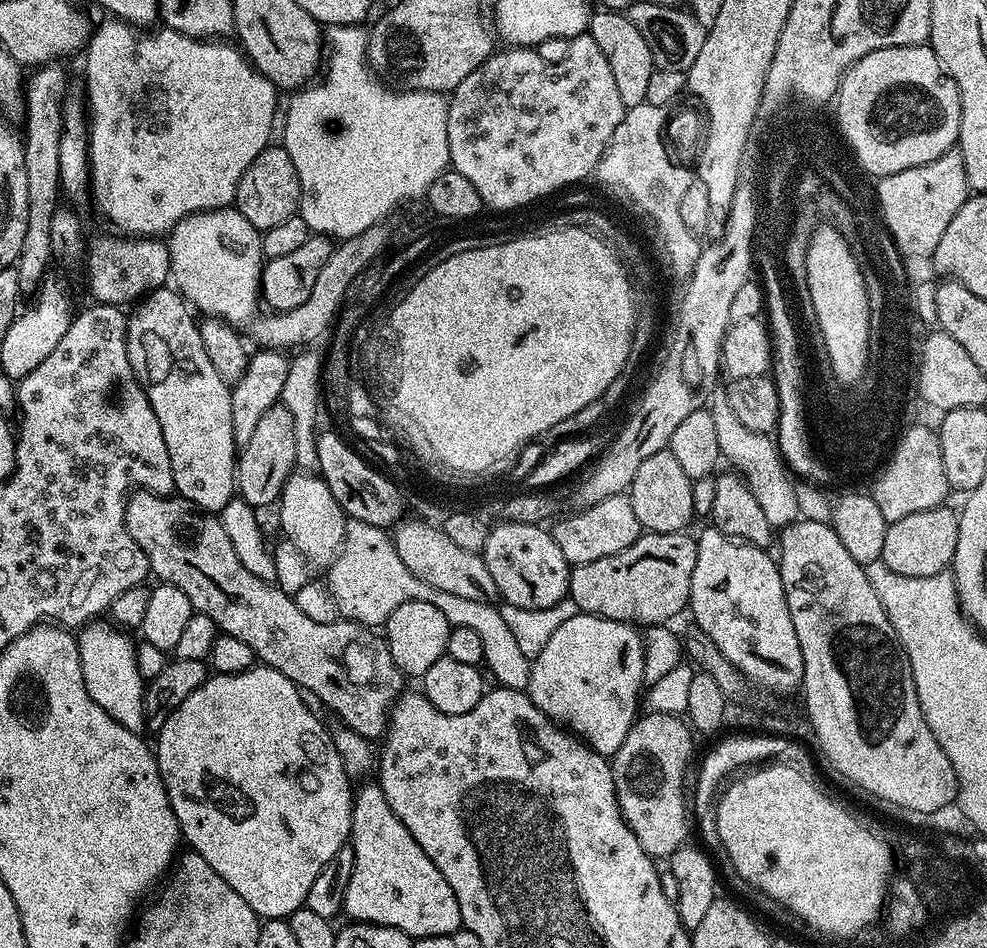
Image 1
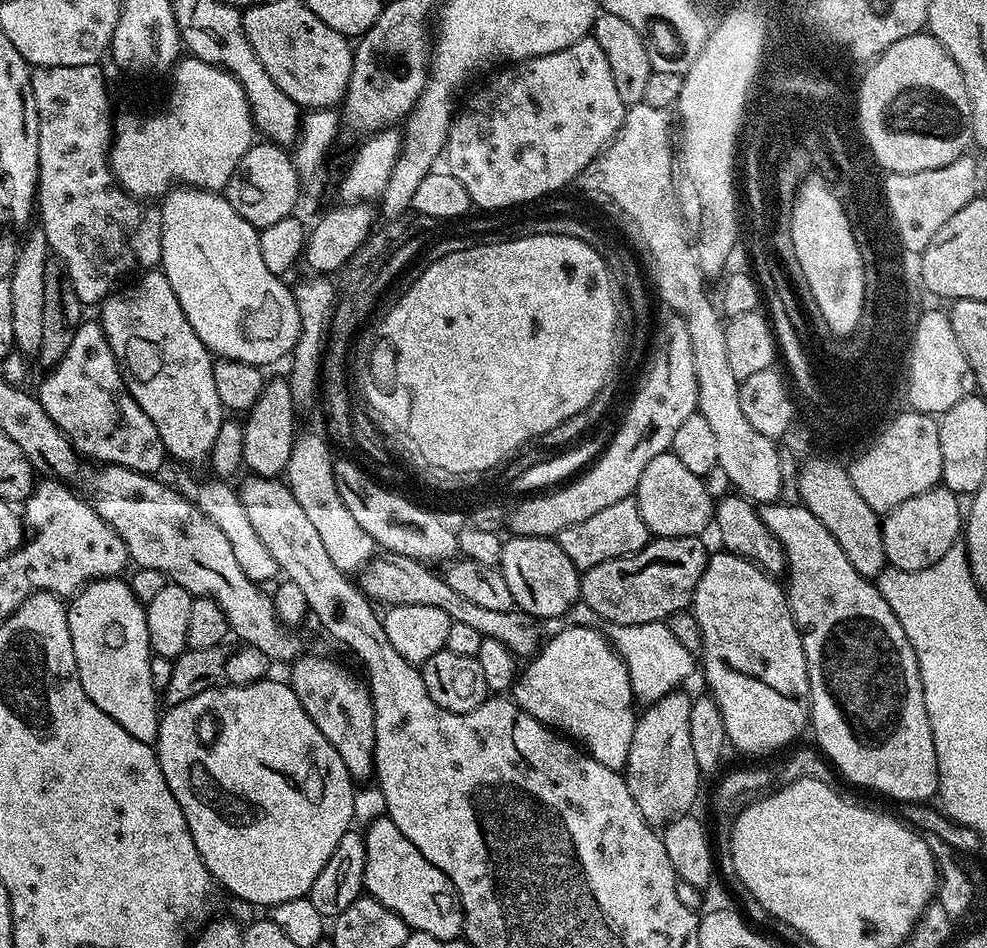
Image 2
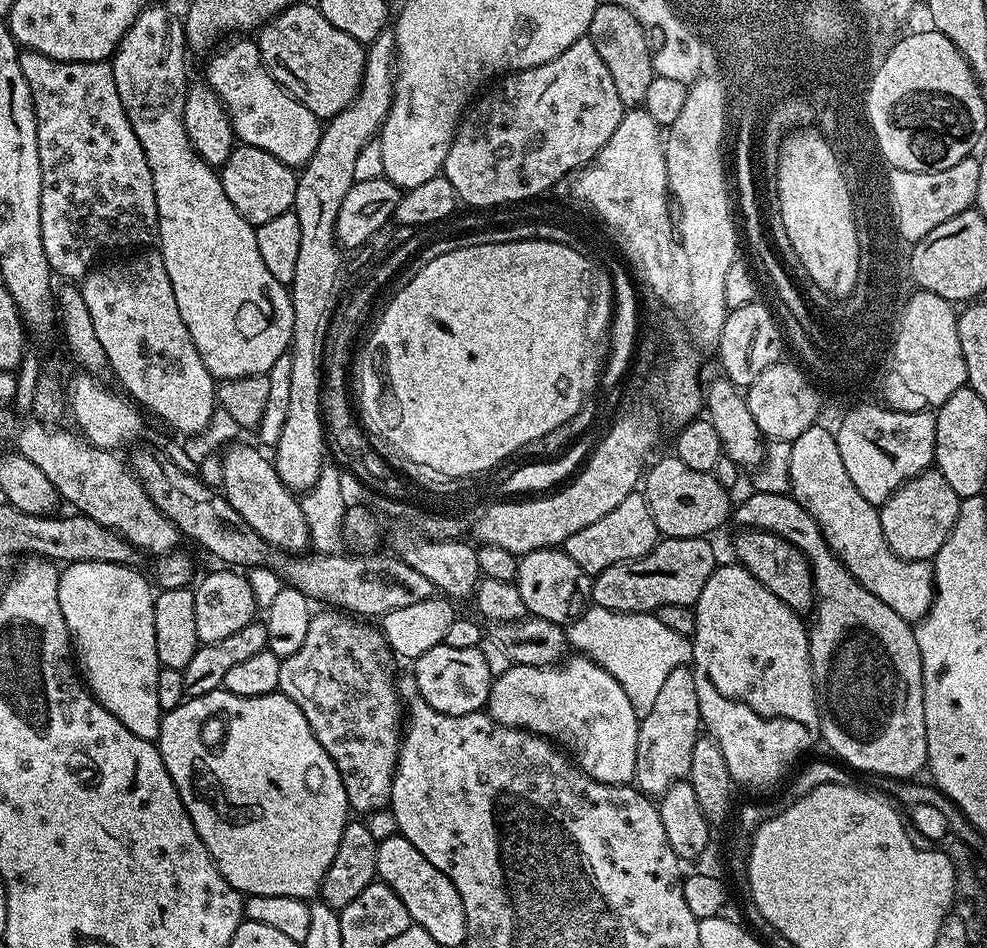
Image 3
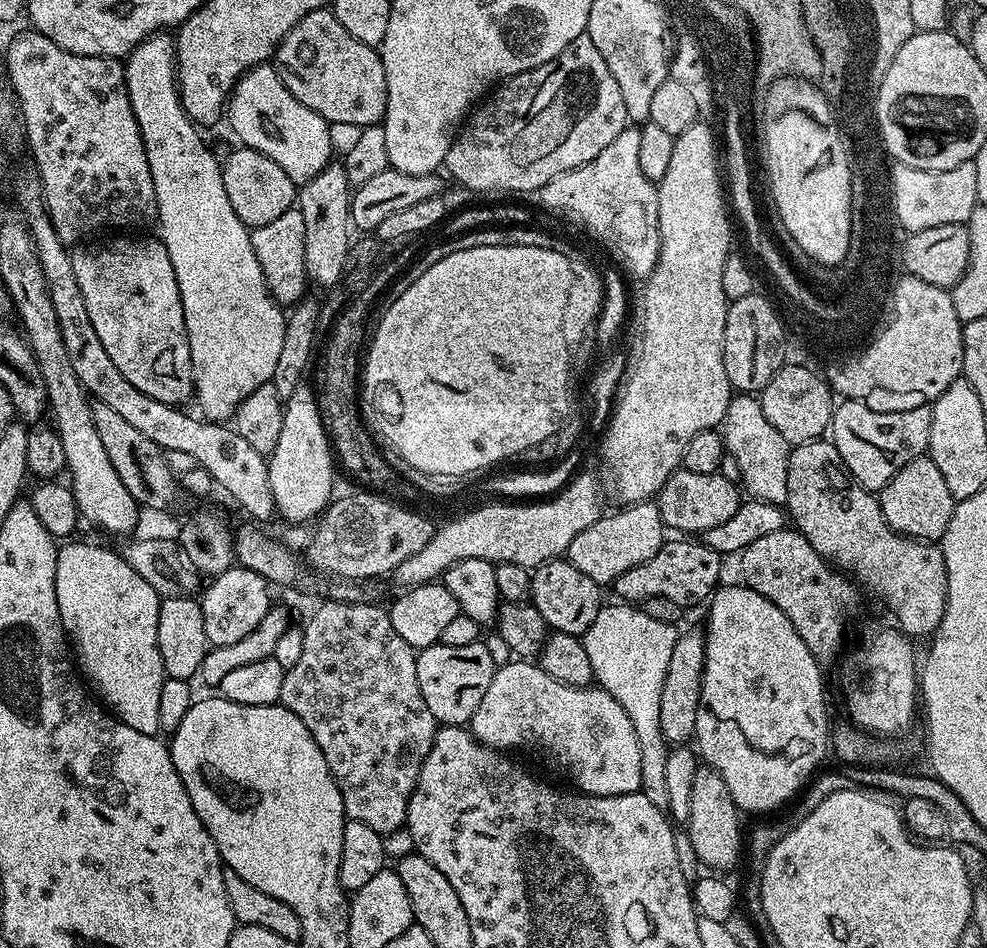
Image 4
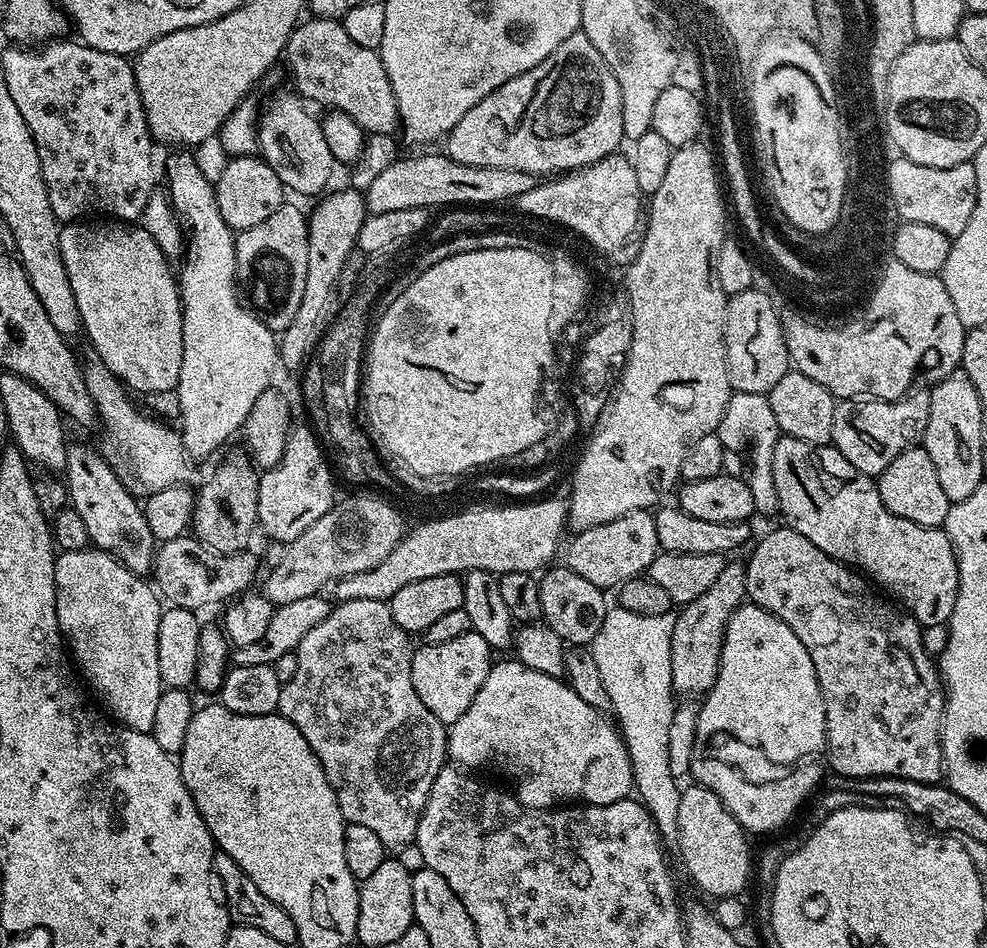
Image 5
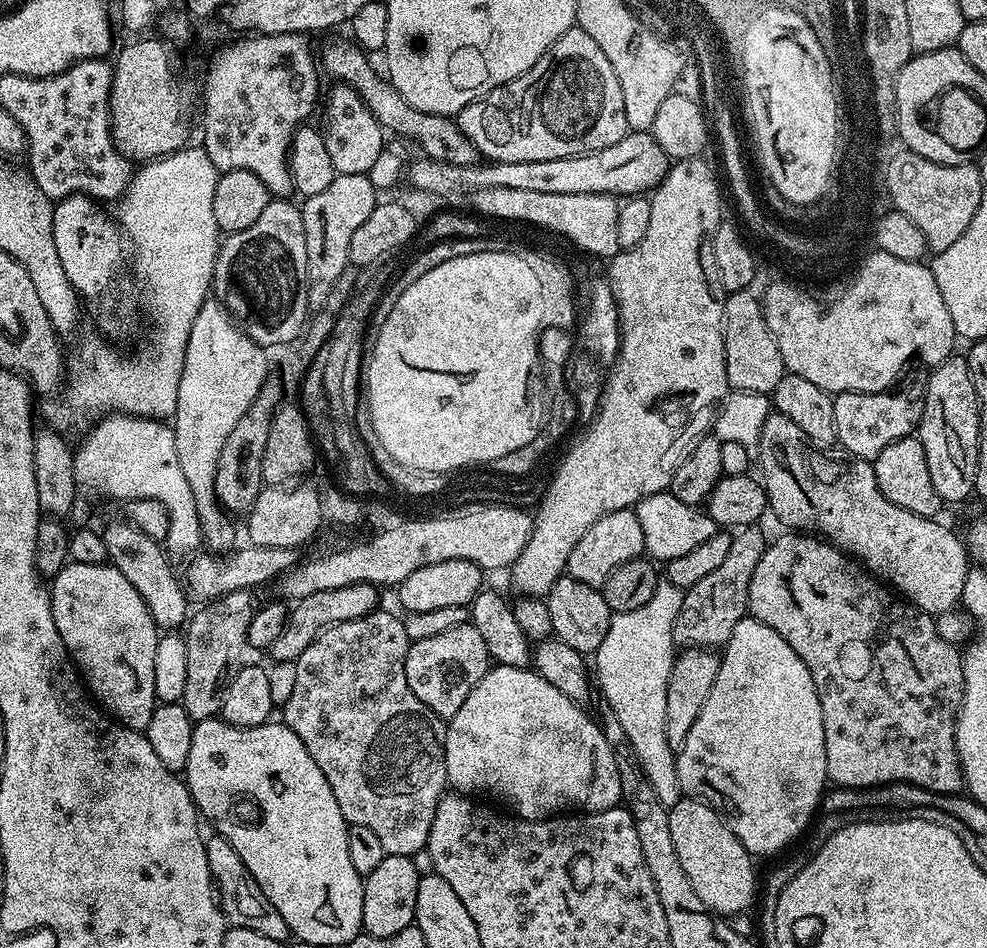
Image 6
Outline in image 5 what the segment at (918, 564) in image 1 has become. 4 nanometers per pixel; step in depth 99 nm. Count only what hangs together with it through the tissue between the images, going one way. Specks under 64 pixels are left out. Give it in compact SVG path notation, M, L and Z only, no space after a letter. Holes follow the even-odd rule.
M913 446L902 450L902 454L898 454L898 458L894 458L894 462L880 472L876 488L890 514L910 518L910 522L918 522L918 526L927 528L943 525L950 501L938 482L938 470L934 470L934 462L930 462L930 454L924 447Z

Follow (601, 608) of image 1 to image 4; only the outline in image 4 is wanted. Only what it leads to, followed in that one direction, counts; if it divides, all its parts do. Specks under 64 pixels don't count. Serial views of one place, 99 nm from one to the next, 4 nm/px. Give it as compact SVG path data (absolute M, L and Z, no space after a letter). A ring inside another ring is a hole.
M696 538L672 539L661 546L658 554L650 558L650 562L642 562L642 566L634 570L626 570L626 574L616 579L614 591L620 595L617 597L621 601L643 602L655 596L661 596L670 598L670 602L678 602L681 609L688 610L691 604L702 603L703 605L716 591L721 583L721 553L710 550L710 546L706 546Z

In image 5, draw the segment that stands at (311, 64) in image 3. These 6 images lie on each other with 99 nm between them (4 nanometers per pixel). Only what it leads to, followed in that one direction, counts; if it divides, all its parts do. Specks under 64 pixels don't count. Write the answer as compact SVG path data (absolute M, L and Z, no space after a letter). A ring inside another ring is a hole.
M311 19L297 24L286 49L286 61L299 95L305 101L325 104L325 109L345 112L365 133L393 135L401 127L400 112L379 51L358 46L340 20Z

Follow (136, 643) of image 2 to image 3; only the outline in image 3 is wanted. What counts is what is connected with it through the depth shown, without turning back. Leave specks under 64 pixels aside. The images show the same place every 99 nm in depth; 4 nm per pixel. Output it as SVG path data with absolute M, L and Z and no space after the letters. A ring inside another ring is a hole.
M83 560L77 564L68 564L63 571L60 572L60 581L58 582L58 606L62 606L62 618L66 618L66 626L68 627L68 634L72 642L72 647L74 649L74 660L78 665L78 671L88 689L91 692L92 697L103 706L106 711L110 714L114 714L114 718L118 718L118 722L122 722L122 726L126 726L126 730L130 730L130 734L138 734L138 738L143 740L151 740L153 742L159 741L160 739L160 722L162 719L162 711L158 702L158 678L162 669L160 659L158 658L158 646L154 646L154 606L156 605L156 596L154 591L152 592L153 585L150 583L148 585L148 580L140 572L135 572L135 567L129 566L127 564L111 564L110 562L98 562L95 560Z

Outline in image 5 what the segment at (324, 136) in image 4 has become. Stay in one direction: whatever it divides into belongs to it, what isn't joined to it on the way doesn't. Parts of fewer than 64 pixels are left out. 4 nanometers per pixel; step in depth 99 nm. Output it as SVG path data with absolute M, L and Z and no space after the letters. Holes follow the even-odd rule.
M276 100L269 106L265 116L263 113L258 124L258 148L262 159L272 167L274 174L278 174L289 193L319 197L332 180L334 161L323 137L321 121L312 117L303 108L305 105L296 100Z

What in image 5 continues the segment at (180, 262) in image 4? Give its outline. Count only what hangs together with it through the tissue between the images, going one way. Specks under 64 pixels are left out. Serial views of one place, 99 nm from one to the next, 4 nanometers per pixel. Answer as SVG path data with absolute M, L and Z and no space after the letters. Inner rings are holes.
M191 151L177 152L180 153L168 160L166 195L177 217L182 221L183 227L192 228L192 236L190 232L186 240L188 261L185 262L184 269L181 272L179 269L178 272L184 309L182 326L184 349L182 370L174 391L180 403L179 419L184 420L184 428L182 427L184 448L189 456L199 458L218 451L235 432L237 435L243 429L254 402L258 402L258 394L262 394L262 390L266 390L273 383L272 375L275 374L276 368L278 369L278 336L263 324L251 307L242 303L236 278L236 236L232 228L226 226L222 214L218 214L213 181L204 177Z

